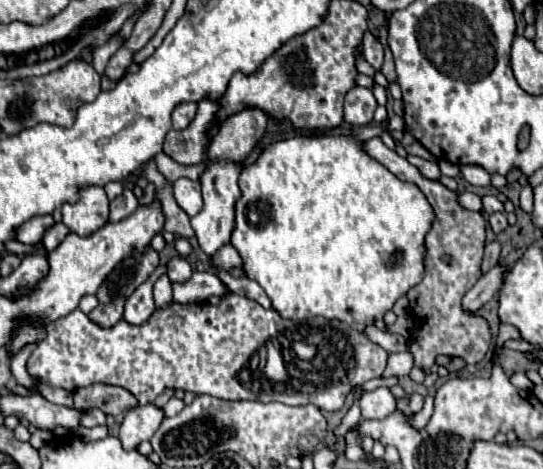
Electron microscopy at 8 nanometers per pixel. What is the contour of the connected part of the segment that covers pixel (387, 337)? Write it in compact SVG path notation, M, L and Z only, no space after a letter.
M365 326L363 334L371 342L379 344L387 352L405 352L407 350L407 340L403 336L399 336L399 334L389 334L389 332L383 332L383 330L375 328L375 326Z

